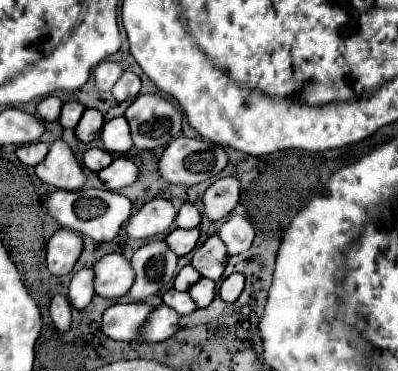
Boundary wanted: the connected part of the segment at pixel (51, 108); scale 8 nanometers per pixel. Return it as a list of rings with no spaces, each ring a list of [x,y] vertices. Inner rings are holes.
[[[46,97],[38,103],[38,117],[42,121],[56,121],[62,109],[62,101],[58,97]]]

